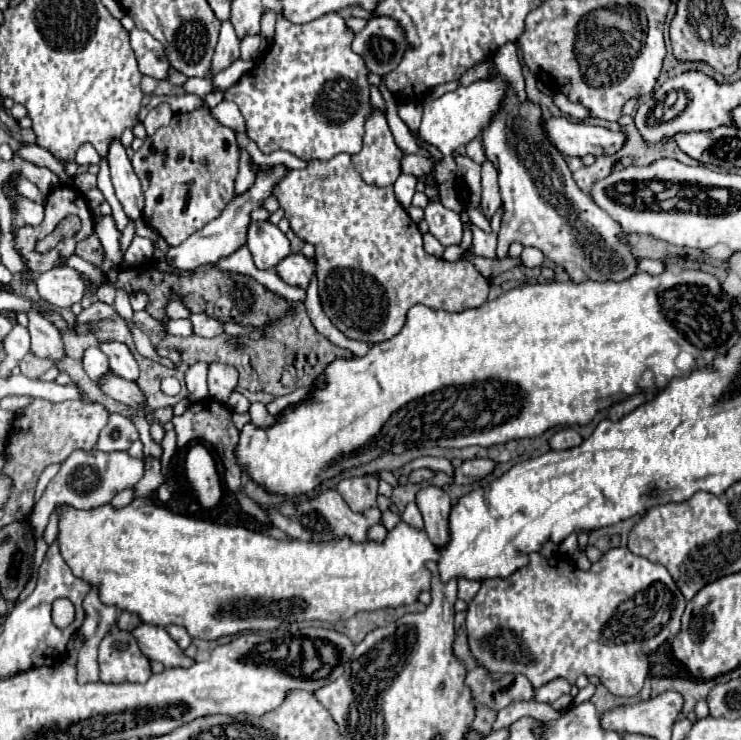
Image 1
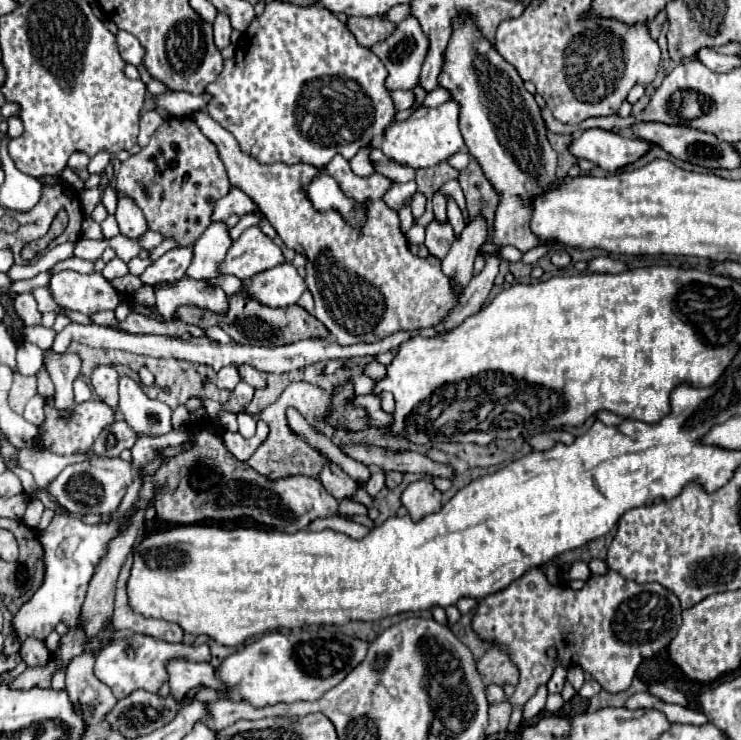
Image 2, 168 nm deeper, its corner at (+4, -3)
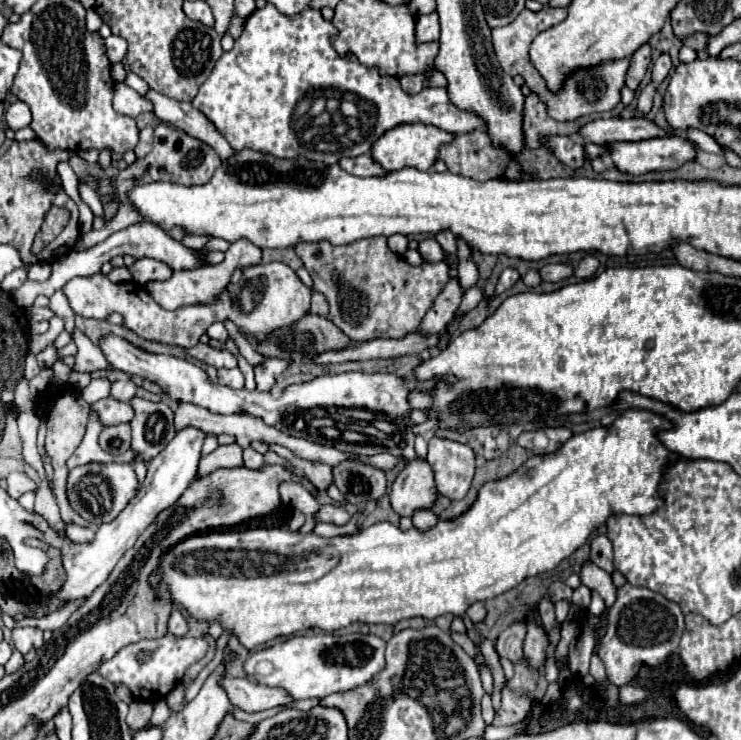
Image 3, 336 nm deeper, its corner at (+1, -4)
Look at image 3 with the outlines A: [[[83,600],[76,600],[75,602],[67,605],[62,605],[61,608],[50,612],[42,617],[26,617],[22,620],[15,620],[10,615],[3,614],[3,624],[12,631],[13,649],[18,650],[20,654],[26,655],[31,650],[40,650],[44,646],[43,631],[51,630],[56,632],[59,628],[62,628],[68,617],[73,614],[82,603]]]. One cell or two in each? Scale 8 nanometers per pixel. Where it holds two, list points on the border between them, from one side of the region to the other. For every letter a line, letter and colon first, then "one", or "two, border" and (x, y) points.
A: two, border (11, 630), (18, 626), (35, 626), (43, 630)

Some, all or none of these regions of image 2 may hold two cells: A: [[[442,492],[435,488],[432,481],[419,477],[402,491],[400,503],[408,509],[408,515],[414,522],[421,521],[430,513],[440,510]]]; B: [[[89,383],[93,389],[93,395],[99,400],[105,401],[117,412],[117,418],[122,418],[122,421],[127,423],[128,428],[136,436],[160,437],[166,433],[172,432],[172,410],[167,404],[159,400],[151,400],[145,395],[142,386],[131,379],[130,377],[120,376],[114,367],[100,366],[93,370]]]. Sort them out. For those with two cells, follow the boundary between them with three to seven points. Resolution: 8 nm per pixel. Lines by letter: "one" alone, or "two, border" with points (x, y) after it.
A: one
B: two, border (120, 376), (117, 388), (117, 409)

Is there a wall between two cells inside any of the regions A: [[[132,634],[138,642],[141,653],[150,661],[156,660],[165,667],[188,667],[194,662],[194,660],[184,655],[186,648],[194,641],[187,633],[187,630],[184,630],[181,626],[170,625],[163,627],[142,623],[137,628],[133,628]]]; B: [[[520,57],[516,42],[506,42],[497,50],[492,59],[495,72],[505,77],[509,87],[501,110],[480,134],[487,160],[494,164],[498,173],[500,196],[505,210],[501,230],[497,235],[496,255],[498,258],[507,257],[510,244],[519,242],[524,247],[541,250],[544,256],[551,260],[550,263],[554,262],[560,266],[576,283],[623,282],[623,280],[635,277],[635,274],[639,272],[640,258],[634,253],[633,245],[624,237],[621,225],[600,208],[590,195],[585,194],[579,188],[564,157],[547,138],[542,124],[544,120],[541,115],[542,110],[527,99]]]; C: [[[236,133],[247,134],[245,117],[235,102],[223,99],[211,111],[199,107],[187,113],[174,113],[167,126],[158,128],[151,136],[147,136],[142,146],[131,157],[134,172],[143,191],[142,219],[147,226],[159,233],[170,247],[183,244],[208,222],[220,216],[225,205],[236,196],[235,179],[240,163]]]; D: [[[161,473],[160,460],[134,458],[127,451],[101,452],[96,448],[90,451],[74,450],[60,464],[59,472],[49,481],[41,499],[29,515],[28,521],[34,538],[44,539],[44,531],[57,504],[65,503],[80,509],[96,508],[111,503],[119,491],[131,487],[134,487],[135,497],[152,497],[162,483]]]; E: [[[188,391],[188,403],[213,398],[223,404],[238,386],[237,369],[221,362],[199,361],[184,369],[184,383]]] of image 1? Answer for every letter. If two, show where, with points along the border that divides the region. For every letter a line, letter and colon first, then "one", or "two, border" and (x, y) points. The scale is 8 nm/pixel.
A: two, border (165, 627), (164, 629), (168, 635), (183, 651)
B: two, border (509, 85), (519, 101), (522, 102), (526, 98)
C: two, border (211, 111), (210, 113), (220, 123), (236, 132)
D: two, border (144, 459), (143, 474), (134, 484), (134, 487)
E: two, border (208, 363), (206, 386), (210, 397)

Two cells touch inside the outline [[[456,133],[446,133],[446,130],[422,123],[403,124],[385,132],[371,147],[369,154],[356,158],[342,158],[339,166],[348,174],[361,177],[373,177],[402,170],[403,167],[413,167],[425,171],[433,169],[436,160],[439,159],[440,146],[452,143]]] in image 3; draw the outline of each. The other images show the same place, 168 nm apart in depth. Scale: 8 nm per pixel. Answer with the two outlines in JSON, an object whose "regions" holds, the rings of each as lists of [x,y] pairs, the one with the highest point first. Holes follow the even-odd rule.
{"regions":[[[[422,123],[403,124],[385,132],[380,139],[371,147],[375,162],[383,167],[383,170],[394,172],[402,170],[403,167],[413,167],[425,171],[433,169],[436,160],[439,159],[440,146],[452,143],[456,133],[446,133],[446,130],[436,128]]],[[[364,154],[356,158],[342,158],[339,166],[348,174],[361,177],[373,177],[388,174],[388,171],[383,170],[379,162],[375,162],[372,154]]]]}

